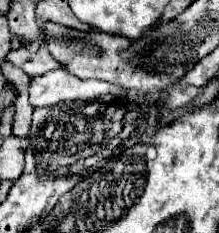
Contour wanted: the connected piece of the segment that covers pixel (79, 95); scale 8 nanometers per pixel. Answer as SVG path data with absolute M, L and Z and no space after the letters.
M55 69L41 77L33 77L29 85L29 99L31 99L33 109L57 105L59 101L65 101L65 103L87 101L91 97L105 95L105 93L123 95L125 91L121 87L115 87L97 79L83 81L67 73L67 69Z

